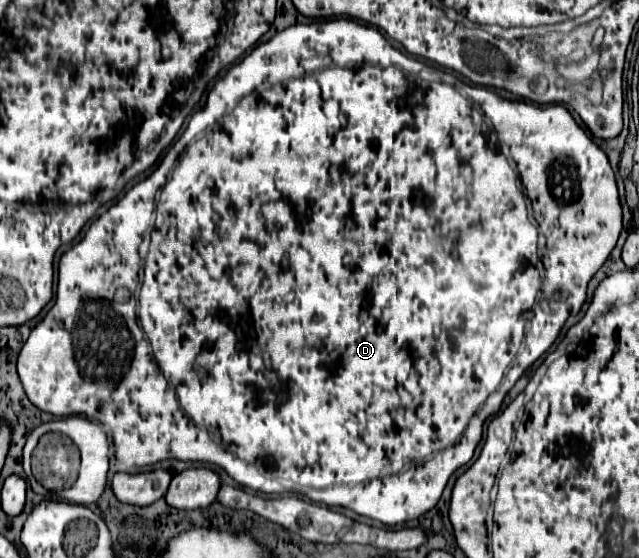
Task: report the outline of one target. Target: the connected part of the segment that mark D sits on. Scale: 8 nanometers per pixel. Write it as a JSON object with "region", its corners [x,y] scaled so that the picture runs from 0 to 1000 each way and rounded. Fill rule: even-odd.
{"region":[[[524,32],[524,36],[505,36],[505,39],[487,39],[487,43],[459,43],[459,47],[452,47],[452,50],[446,50],[446,54],[443,54],[443,57],[433,57],[433,61],[430,61],[430,65],[427,65],[427,68],[424,68],[424,72],[418,72],[418,75],[412,75],[412,79],[405,79],[405,82],[402,82],[402,86],[399,86],[399,90],[396,90],[396,93],[393,93],[393,97],[390,97],[390,100],[383,100],[383,104],[380,104],[380,108],[377,108],[377,111],[374,111],[374,115],[368,115],[368,118],[365,118],[365,122],[358,122],[358,125],[355,125],[355,133],[352,133],[352,136],[349,136],[349,140],[346,140],[346,143],[340,143],[340,151],[336,151],[336,154],[333,154],[333,161],[330,161],[330,165],[327,165],[327,172],[324,172],[324,183],[321,183],[321,190],[318,190],[318,194],[315,194],[315,197],[308,197],[308,201],[305,201],[305,204],[302,204],[302,211],[299,211],[299,215],[296,215],[296,226],[293,226],[293,229],[290,229],[290,237],[286,237],[286,244],[283,244],[283,247],[280,247],[280,251],[277,251],[277,254],[274,254],[274,258],[271,258],[271,262],[268,262],[268,269],[264,269],[264,272],[261,272],[261,276],[258,276],[258,280],[255,280],[255,287],[252,287],[252,290],[249,290],[249,297],[246,297],[246,299],[244,299],[244,301],[243,301],[243,308],[239,308],[239,312],[236,312],[236,315],[233,315],[233,317],[230,317],[230,319],[228,319],[228,321],[227,321],[227,323],[224,323],[224,326],[214,326],[214,330],[211,330],[211,333],[208,333],[208,337],[205,337],[205,341],[202,341],[202,344],[199,344],[199,348],[196,348],[196,351],[192,351],[192,355],[189,355],[189,358],[186,358],[186,362],[183,362],[183,366],[180,366],[180,369],[174,369],[174,373],[171,373],[171,376],[167,376],[167,380],[164,380],[164,384],[158,384],[158,387],[155,387],[155,391],[152,391],[152,394],[149,394],[149,398],[146,398],[146,401],[142,401],[142,405],[139,405],[139,412],[136,412],[136,419],[133,419],[133,423],[130,423],[130,427],[127,427],[127,434],[121,434],[121,437],[117,437],[117,441],[114,441],[114,444],[108,444],[108,448],[105,448],[105,452],[102,452],[102,455],[99,455],[99,459],[95,459],[95,462],[92,462],[92,502],[89,502],[89,534],[86,534],[86,545],[83,545],[83,548],[80,548],[80,556],[77,556],[77,559],[74,559],[74,566],[70,566],[70,570],[67,570],[67,573],[64,573],[64,577],[61,577],[61,581],[58,581],[58,584],[55,584],[55,588],[52,588],[52,595],[49,595],[49,602],[45,602],[45,609],[42,609],[42,613],[39,613],[39,620],[36,620],[36,624],[33,624],[33,631],[30,631],[30,645],[27,645],[27,663],[30,663],[30,677],[33,677],[33,681],[36,681],[36,695],[39,695],[39,703],[42,703],[42,713],[45,713],[45,717],[49,717],[49,720],[52,720],[52,724],[55,724],[55,728],[58,728],[58,731],[61,731],[61,735],[67,735],[67,738],[77,738],[77,742],[83,742],[83,746],[108,746],[108,742],[127,742],[127,746],[133,746],[133,749],[152,749],[152,753],[155,753],[155,756],[158,756],[158,760],[161,760],[161,763],[164,763],[164,767],[171,767],[171,771],[174,771],[174,785],[177,785],[177,796],[180,796],[180,817],[183,817],[183,824],[186,824],[186,828],[189,828],[189,835],[192,835],[192,839],[196,839],[196,842],[199,842],[199,846],[214,846],[214,842],[218,842],[218,839],[227,839],[227,835],[236,835],[236,832],[243,832],[243,828],[249,828],[249,824],[258,824],[258,821],[277,821],[277,824],[296,824],[296,828],[327,828],[327,832],[340,832],[340,835],[343,835],[343,839],[349,839],[349,842],[352,842],[352,846],[355,846],[355,849],[358,849],[358,853],[362,853],[362,857],[365,857],[365,860],[368,860],[368,864],[374,864],[374,867],[377,867],[377,871],[387,871],[387,875],[393,875],[393,878],[402,878],[402,882],[415,882],[415,885],[443,885],[443,882],[465,882],[465,885],[471,885],[471,889],[477,889],[477,892],[484,892],[484,896],[490,896],[490,900],[499,900],[499,903],[509,903],[509,907],[534,907],[534,910],[546,910],[546,914],[552,914],[552,918],[559,918],[559,921],[565,921],[565,925],[574,925],[574,928],[584,928],[584,932],[593,932],[593,935],[599,935],[599,939],[609,939],[609,943],[618,943],[618,939],[631,939],[631,935],[637,935],[637,932],[649,932],[649,928],[656,928],[656,925],[659,925],[659,921],[665,921],[665,918],[671,918],[671,914],[674,914],[674,910],[678,910],[678,907],[681,907],[681,903],[684,903],[684,900],[687,900],[687,892],[690,892],[690,885],[693,885],[693,875],[696,875],[696,867],[700,867],[700,860],[703,860],[703,853],[706,853],[706,849],[709,849],[709,846],[712,846],[712,842],[715,842],[715,839],[721,839],[721,835],[728,835],[728,832],[731,832],[731,828],[734,828],[734,824],[737,824],[737,821],[740,821],[740,810],[743,810],[743,803],[746,803],[746,796],[750,796],[750,789],[753,789],[753,787],[754,787],[754,772],[756,772],[756,762],[757,762],[757,756],[759,756],[759,754],[761,754],[761,753],[762,753],[762,751],[764,751],[764,749],[765,749],[765,747],[767,747],[767,746],[768,746],[768,744],[773,744],[773,742],[772,742],[772,740],[776,740],[776,738],[779,738],[779,737],[781,737],[781,735],[782,735],[782,728],[784,728],[784,726],[786,726],[786,722],[787,722],[787,719],[789,719],[789,713],[790,713],[790,711],[792,711],[792,708],[793,708],[793,704],[795,704],[795,703],[797,703],[797,699],[800,699],[800,695],[803,695],[803,688],[806,688],[806,685],[809,685],[809,681],[812,681],[812,677],[815,677],[815,670],[818,670],[818,667],[822,667],[822,663],[825,663],[825,659],[828,659],[828,656],[831,656],[831,652],[834,652],[834,649],[837,649],[837,647],[839,647],[839,645],[840,645],[840,643],[842,643],[842,642],[844,642],[844,638],[847,638],[847,634],[853,634],[853,631],[856,631],[856,627],[859,627],[859,624],[862,624],[862,620],[865,620],[865,613],[869,613],[869,609],[872,609],[872,602],[875,602],[875,595],[878,595],[878,588],[881,588],[881,584],[883,584],[883,581],[884,581],[884,573],[887,573],[887,570],[890,570],[890,566],[894,566],[894,563],[903,563],[903,559],[906,559],[906,556],[909,556],[909,548],[912,548],[912,541],[915,541],[915,534],[919,534],[919,509],[922,509],[922,502],[925,502],[925,498],[928,498],[928,495],[931,495],[931,487],[934,487],[934,484],[937,484],[937,480],[941,480],[941,477],[944,477],[944,473],[947,473],[947,466],[950,466],[950,462],[953,462],[953,455],[956,455],[956,448],[959,448],[959,444],[962,444],[962,437],[966,437],[966,427],[969,427],[969,419],[972,419],[972,412],[975,412],[975,401],[972,401],[972,366],[969,366],[969,348],[966,348],[966,330],[962,330],[962,312],[959,312],[959,301],[956,301],[956,297],[953,297],[953,287],[950,287],[950,280],[947,280],[947,272],[944,272],[944,269],[941,269],[941,265],[937,265],[937,262],[934,262],[934,258],[931,258],[931,254],[928,254],[928,251],[925,251],[925,247],[922,247],[922,244],[919,244],[919,240],[915,240],[915,233],[912,233],[912,229],[909,229],[909,226],[906,226],[906,222],[903,222],[903,219],[900,219],[900,215],[897,215],[897,208],[894,208],[894,204],[890,204],[890,201],[887,201],[887,194],[881,194],[881,190],[837,190],[837,186],[828,186],[828,183],[818,183],[818,179],[812,179],[812,183],[809,183],[809,179],[787,179],[787,176],[781,176],[781,172],[778,172],[778,168],[772,168],[772,165],[765,165],[765,161],[759,161],[759,158],[750,158],[750,154],[743,154],[743,186],[750,186],[750,197],[743,197],[743,194],[740,194],[740,186],[737,186],[737,179],[731,179],[731,176],[728,176],[728,172],[721,172],[721,168],[718,168],[718,161],[715,161],[715,158],[712,158],[712,154],[706,154],[706,151],[696,151],[696,147],[665,147],[665,143],[649,143],[649,140],[646,140],[646,136],[640,136],[640,129],[646,129],[646,125],[649,125],[649,122],[653,122],[653,111],[646,111],[646,104],[643,104],[643,100],[637,100],[637,97],[631,97],[631,93],[628,93],[628,90],[621,90],[621,86],[615,86],[615,82],[612,82],[612,79],[609,79],[609,75],[606,75],[606,72],[603,72],[603,65],[599,65],[599,61],[596,61],[596,57],[593,57],[593,54],[590,54],[590,50],[584,50],[584,47],[571,47],[571,43],[562,43],[562,39],[556,39],[556,36],[546,36],[546,32]],[[756,208],[762,208],[762,211],[765,211],[765,219],[759,219],[759,237],[756,237]],[[781,258],[787,258],[787,262],[793,262],[793,265],[797,265],[797,280],[800,280],[800,287],[803,287],[803,290],[809,290],[809,294],[812,294],[812,305],[809,305],[809,308],[812,308],[812,319],[815,319],[815,333],[818,333],[818,351],[822,351],[822,358],[831,358],[831,376],[834,376],[834,394],[837,394],[837,401],[840,401],[840,405],[847,405],[847,416],[850,416],[850,423],[853,423],[853,434],[854,434],[854,444],[856,444],[856,452],[853,452],[853,455],[850,455],[850,462],[847,462],[847,466],[850,466],[850,477],[851,477],[851,482],[853,482],[853,487],[851,487],[851,495],[850,495],[850,509],[847,509],[847,498],[844,498],[844,487],[840,487],[840,480],[837,480],[837,473],[840,473],[840,419],[837,419],[837,405],[834,405],[834,401],[831,401],[831,394],[828,394],[828,387],[825,387],[825,373],[822,373],[822,362],[815,362],[815,341],[812,341],[812,337],[809,337],[809,308],[808,308],[808,305],[806,305],[806,303],[804,303],[804,301],[803,301],[803,299],[801,299],[801,297],[800,297],[800,296],[798,296],[798,294],[797,294],[797,290],[795,290],[795,287],[793,287],[793,283],[790,283],[790,280],[787,280],[787,272],[784,272],[784,265],[781,265]],[[239,384],[243,384],[243,409],[239,409],[239,412],[236,412],[236,437],[233,437],[233,452],[230,452],[230,462],[227,462],[227,480],[224,480],[224,484],[227,484],[227,495],[224,495],[224,509],[221,509],[221,520],[218,520],[218,556],[214,556],[214,548],[211,548],[211,534],[208,534],[208,530],[205,530],[205,534],[202,534],[202,538],[196,538],[196,541],[189,541],[189,538],[183,538],[183,534],[180,534],[180,523],[183,523],[183,520],[186,520],[186,516],[199,516],[199,520],[202,520],[202,523],[205,523],[205,527],[208,527],[208,520],[211,520],[211,516],[214,516],[214,509],[218,509],[218,477],[221,477],[221,455],[218,455],[218,441],[221,441],[221,434],[224,434],[224,423],[227,423],[227,416],[230,416],[230,412],[233,412],[233,409],[236,409],[236,394],[239,394]],[[214,588],[218,588],[218,591],[224,591],[224,599],[227,599],[227,602],[230,602],[230,609],[227,609],[227,606],[218,606],[218,602],[211,602],[211,591],[214,591]]]}

